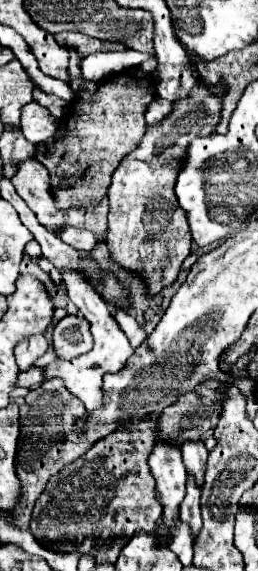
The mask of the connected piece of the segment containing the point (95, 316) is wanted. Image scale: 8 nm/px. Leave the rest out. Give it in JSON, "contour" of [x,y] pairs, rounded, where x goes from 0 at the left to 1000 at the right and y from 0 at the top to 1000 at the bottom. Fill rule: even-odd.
{"contour":[[[236,471],[244,482],[244,496],[260,503],[260,517],[267,524],[298,534],[298,541],[329,552],[329,559],[353,566],[353,583],[360,583],[360,611],[337,622],[314,622],[283,632],[236,632],[213,629],[205,636],[190,636],[182,643],[167,643],[167,660],[174,664],[244,664],[260,685],[275,685],[298,699],[322,702],[337,720],[368,720],[391,713],[399,706],[399,657],[430,653],[430,650],[461,650],[492,629],[523,618],[523,611],[508,608],[500,594],[484,590],[484,583],[461,576],[453,562],[446,562],[446,541],[422,538],[353,503],[353,496],[337,492],[337,485],[322,478],[298,478],[283,471]]]}

